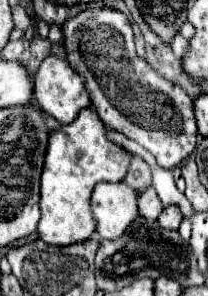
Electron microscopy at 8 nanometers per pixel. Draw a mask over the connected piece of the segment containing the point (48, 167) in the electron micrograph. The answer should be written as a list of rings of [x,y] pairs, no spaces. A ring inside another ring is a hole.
[[[92,108],[80,110],[74,122],[60,126],[48,134],[48,152],[44,156],[44,170],[40,178],[40,212],[42,218],[38,222],[38,236],[50,246],[70,246],[76,242],[84,242],[96,230],[96,222],[90,212],[90,194],[98,182],[120,182],[128,170],[128,152],[104,136],[106,126],[98,118]]]

